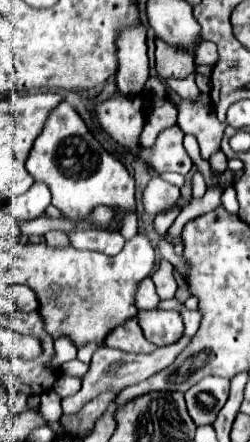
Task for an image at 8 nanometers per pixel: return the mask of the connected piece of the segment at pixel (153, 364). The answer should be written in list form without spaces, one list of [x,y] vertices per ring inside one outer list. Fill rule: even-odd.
[[[182,336],[176,344],[170,344],[170,346],[164,346],[164,348],[156,348],[154,352],[150,354],[128,354],[128,352],[122,352],[122,350],[116,350],[116,348],[110,348],[110,346],[100,346],[94,356],[92,356],[92,362],[90,362],[90,370],[88,374],[82,378],[82,388],[78,394],[70,396],[70,398],[64,398],[62,400],[62,410],[66,414],[74,414],[78,412],[86,402],[90,402],[92,398],[100,396],[102,392],[106,390],[124,390],[126,386],[130,384],[138,384],[150,376],[154,376],[156,372],[168,368],[176,356],[190,344],[190,338],[188,336]]]

